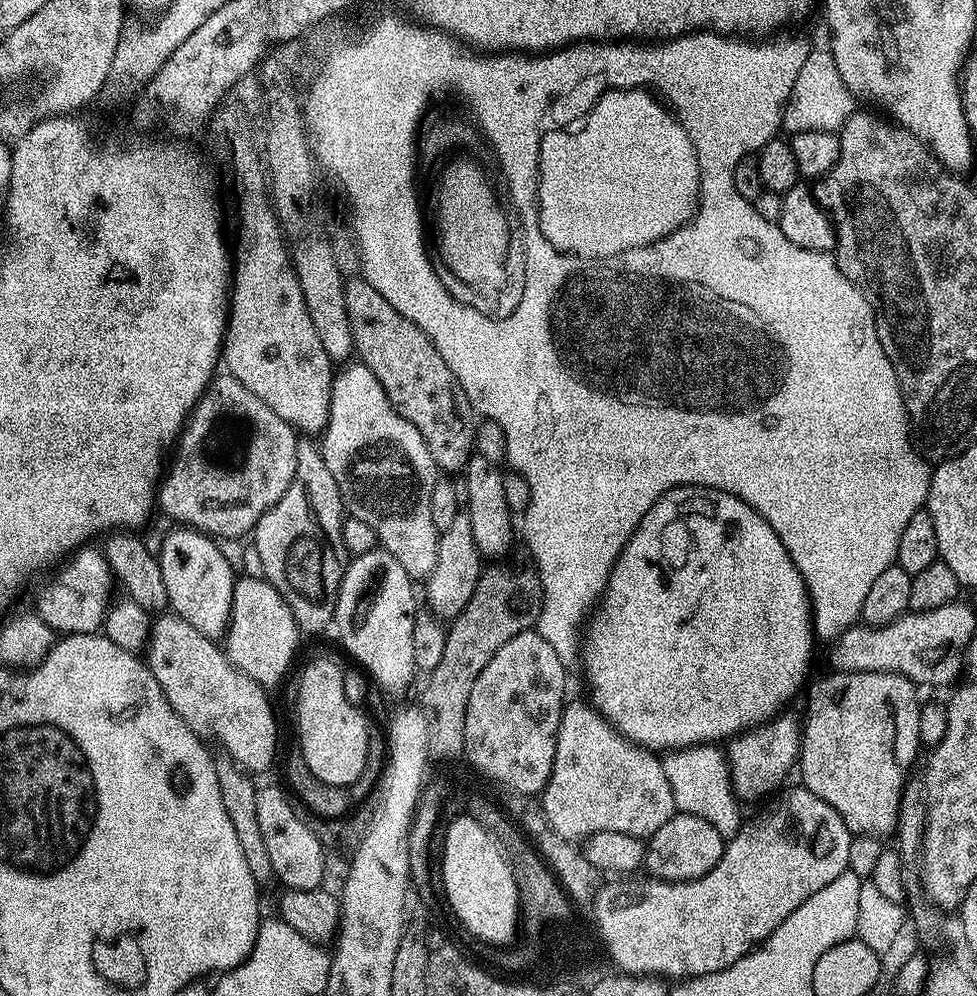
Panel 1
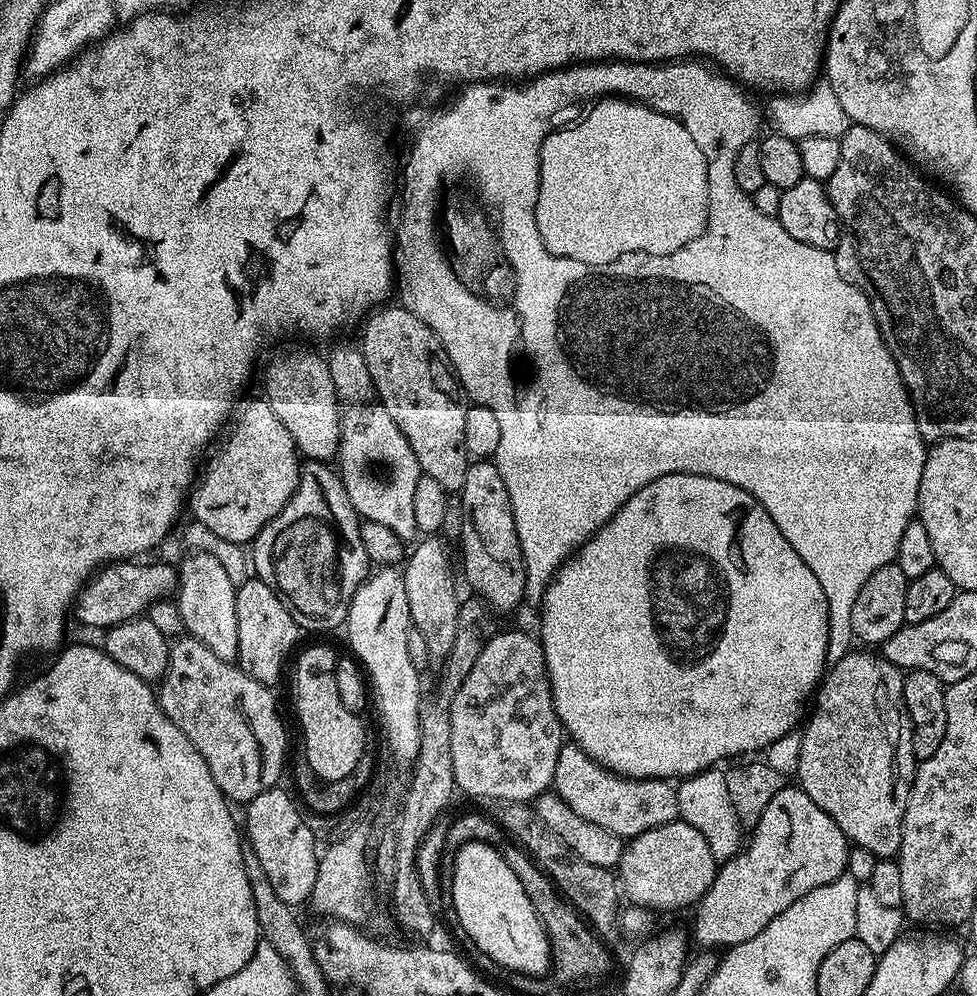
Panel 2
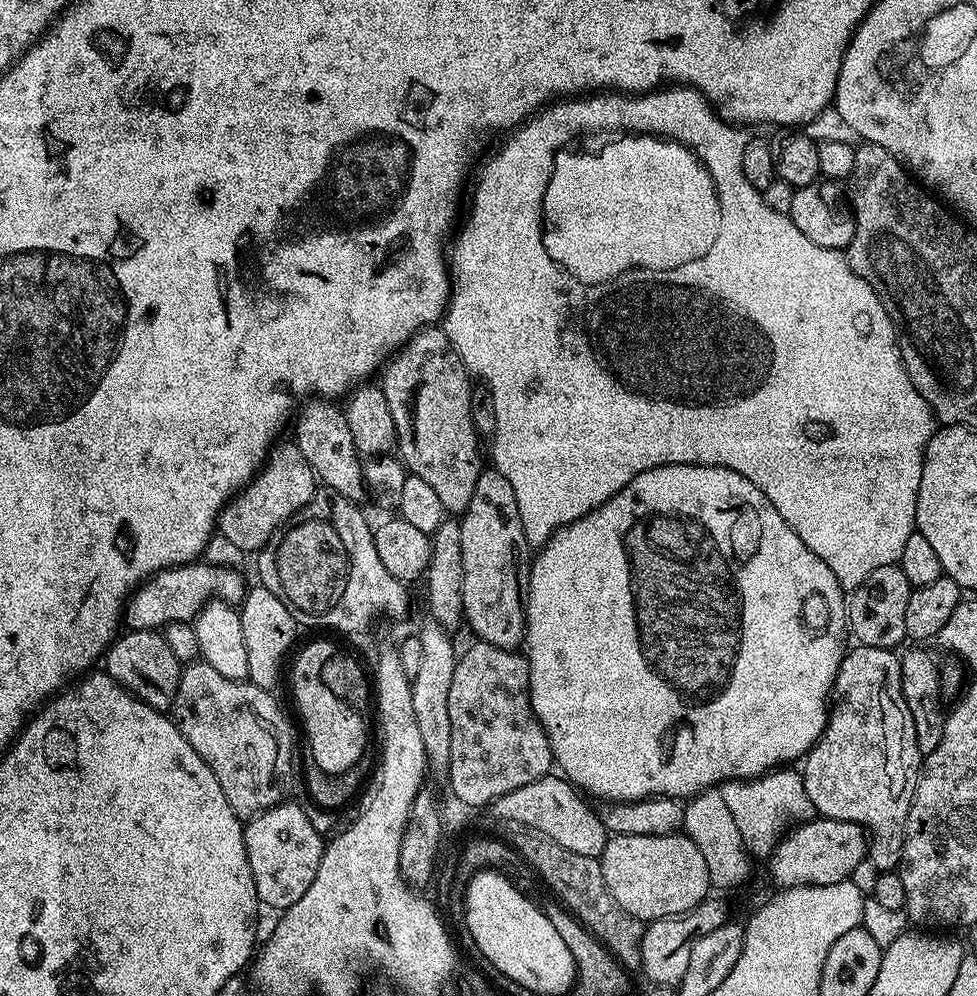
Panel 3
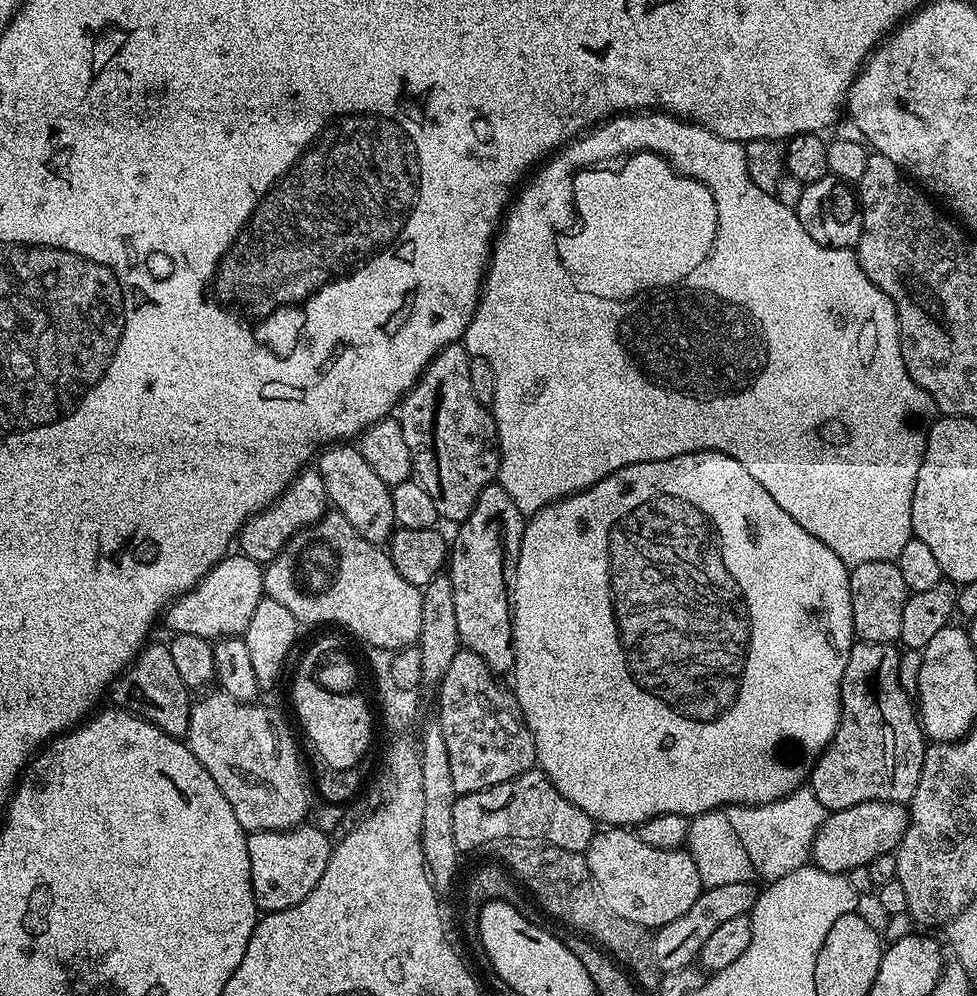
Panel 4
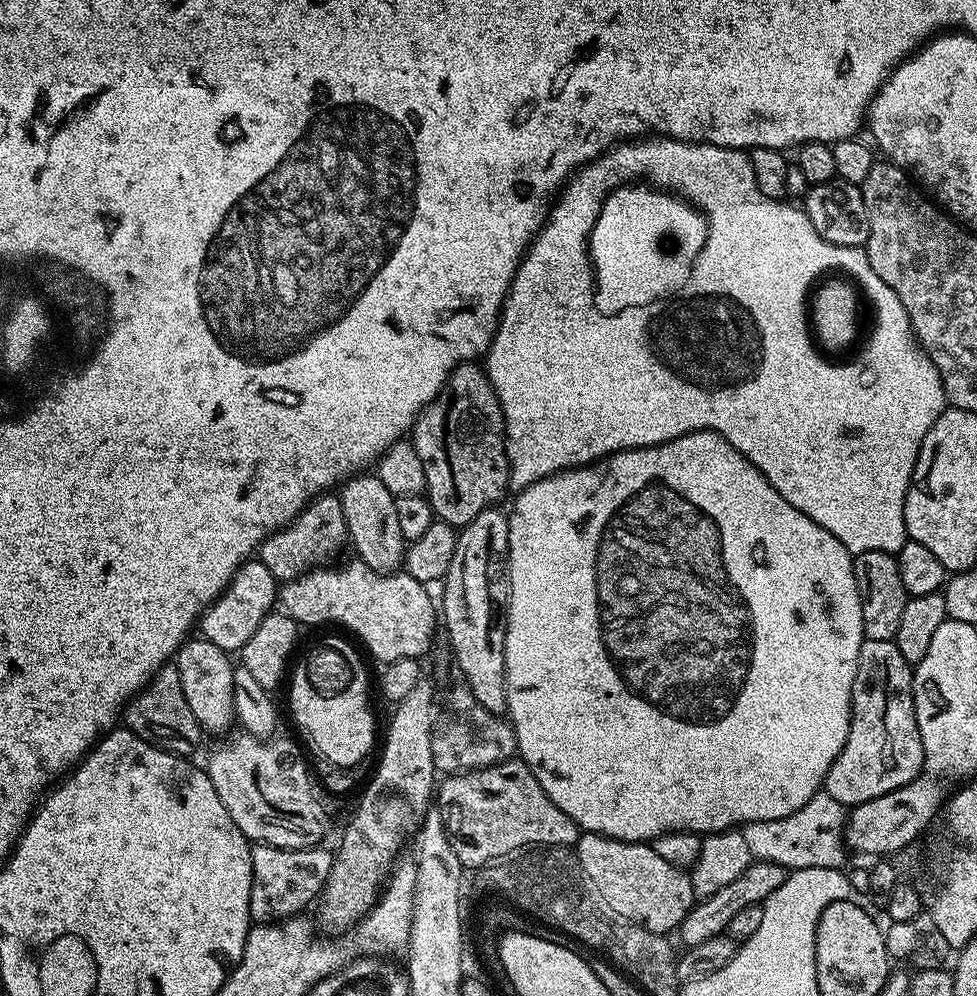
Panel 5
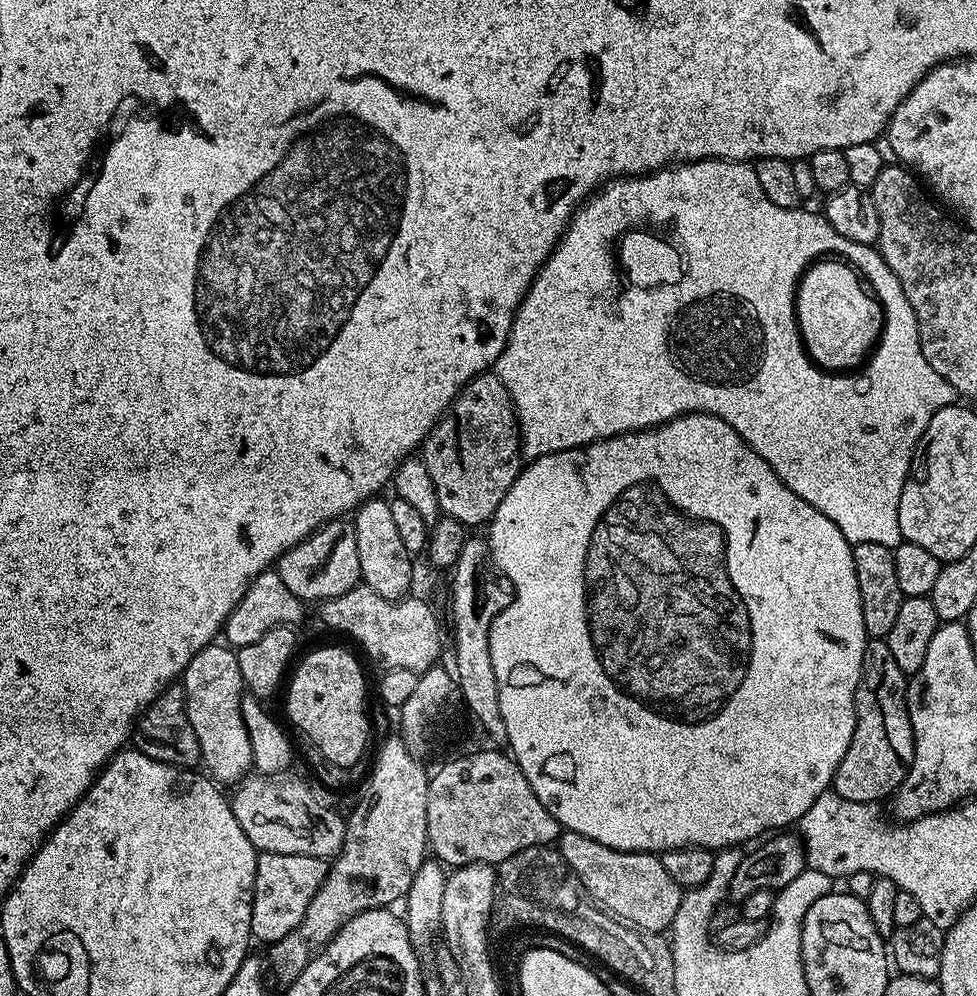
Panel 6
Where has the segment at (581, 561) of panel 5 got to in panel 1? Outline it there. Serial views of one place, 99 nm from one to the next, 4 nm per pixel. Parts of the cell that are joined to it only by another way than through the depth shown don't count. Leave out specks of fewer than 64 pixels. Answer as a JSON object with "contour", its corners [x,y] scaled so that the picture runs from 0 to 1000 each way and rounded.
{"contour":[[[707,486],[687,490],[682,496],[675,498],[643,541],[643,547],[627,564],[622,589],[600,627],[596,663],[598,659],[598,675],[602,678],[602,691],[606,694],[606,710],[647,746],[672,757],[683,757],[689,753],[710,751],[714,747],[744,744],[799,718],[801,711],[798,710],[819,690],[824,690],[823,682],[826,681],[827,670],[831,667],[831,647],[833,648],[833,623],[827,593],[821,584],[821,576],[817,576],[817,568],[813,568],[805,548],[800,548],[796,536],[792,536],[788,524],[784,524],[784,520],[777,518],[764,504],[739,492]]]}

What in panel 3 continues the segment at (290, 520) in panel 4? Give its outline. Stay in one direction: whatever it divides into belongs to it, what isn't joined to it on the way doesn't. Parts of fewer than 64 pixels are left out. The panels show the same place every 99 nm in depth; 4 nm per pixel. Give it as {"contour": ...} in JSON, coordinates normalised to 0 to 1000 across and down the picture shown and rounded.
{"contour":[[[301,444],[295,446],[279,445],[272,461],[264,474],[230,506],[223,519],[223,534],[230,538],[246,554],[261,556],[270,549],[271,544],[287,531],[323,494],[325,483],[317,464],[309,460],[309,452]]]}

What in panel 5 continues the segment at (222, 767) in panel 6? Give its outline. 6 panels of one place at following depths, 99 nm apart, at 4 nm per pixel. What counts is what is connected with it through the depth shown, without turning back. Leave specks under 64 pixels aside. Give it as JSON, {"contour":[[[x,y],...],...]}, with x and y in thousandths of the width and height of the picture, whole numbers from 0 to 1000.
{"contour":[[[193,641],[185,647],[179,657],[178,666],[182,673],[182,681],[186,681],[186,694],[190,697],[190,705],[194,705],[194,714],[203,721],[206,732],[213,735],[232,736],[233,730],[240,727],[240,663],[234,656],[228,655],[219,645],[208,641]]]}

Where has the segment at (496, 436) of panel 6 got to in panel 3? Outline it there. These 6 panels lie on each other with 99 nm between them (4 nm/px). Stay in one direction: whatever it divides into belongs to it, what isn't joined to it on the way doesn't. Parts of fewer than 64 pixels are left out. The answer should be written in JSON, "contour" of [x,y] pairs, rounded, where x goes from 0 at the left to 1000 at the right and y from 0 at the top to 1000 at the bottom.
{"contour":[[[434,327],[423,332],[412,342],[408,352],[392,366],[388,378],[387,385],[393,394],[395,408],[399,408],[399,420],[403,420],[404,449],[415,471],[444,491],[455,515],[474,515],[483,499],[493,466],[490,466],[491,458],[487,455],[487,430],[483,427],[483,390],[479,387],[481,374],[463,350],[453,328]]]}

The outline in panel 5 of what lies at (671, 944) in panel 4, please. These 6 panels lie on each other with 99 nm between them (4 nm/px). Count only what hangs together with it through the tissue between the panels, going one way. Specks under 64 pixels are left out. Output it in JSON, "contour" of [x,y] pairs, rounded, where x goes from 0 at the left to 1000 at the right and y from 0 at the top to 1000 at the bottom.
{"contour":[[[771,863],[768,869],[764,869],[764,873],[759,873],[759,878],[755,878],[755,882],[741,888],[739,894],[709,907],[708,913],[704,915],[694,933],[697,949],[700,952],[709,952],[723,946],[723,942],[742,939],[747,930],[747,922],[751,922],[751,918],[755,918],[755,914],[760,914],[769,908],[780,909],[782,904],[788,901],[796,890],[800,889],[803,881],[805,873],[800,869],[783,863]]]}

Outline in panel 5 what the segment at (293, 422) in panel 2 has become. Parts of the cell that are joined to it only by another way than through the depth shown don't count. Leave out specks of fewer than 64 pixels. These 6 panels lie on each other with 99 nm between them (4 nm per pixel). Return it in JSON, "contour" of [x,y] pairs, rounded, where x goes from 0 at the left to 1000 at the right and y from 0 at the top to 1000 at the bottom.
{"contour":[[[365,476],[358,482],[352,483],[346,494],[350,504],[350,516],[354,516],[356,542],[358,550],[375,568],[384,574],[406,573],[414,564],[416,543],[411,540],[411,531],[407,529],[407,508],[405,499],[391,488],[384,476]]]}

